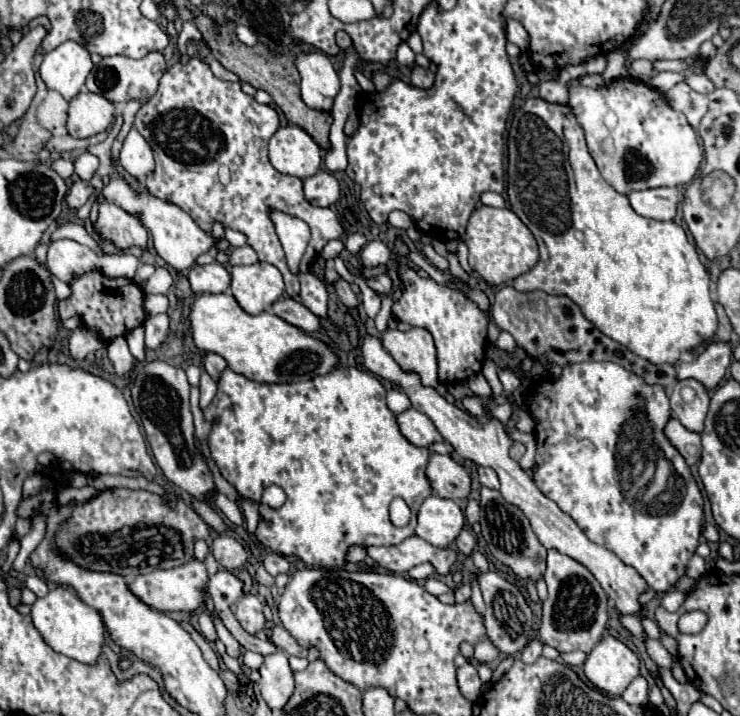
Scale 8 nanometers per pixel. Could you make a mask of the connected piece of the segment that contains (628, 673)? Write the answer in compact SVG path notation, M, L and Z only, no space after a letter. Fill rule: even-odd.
M613 635L603 637L585 661L587 679L609 695L621 695L639 675L639 657Z

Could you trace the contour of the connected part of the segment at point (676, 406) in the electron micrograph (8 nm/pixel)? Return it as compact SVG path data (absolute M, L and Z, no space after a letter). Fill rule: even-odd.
M685 379L685 381L677 381L675 389L673 389L673 395L671 395L671 411L673 415L689 429L689 431L695 431L695 433L701 433L703 431L703 421L705 421L705 415L707 415L707 409L709 409L709 391L695 379ZM681 387L691 387L695 389L695 399L685 403L679 395L679 389Z

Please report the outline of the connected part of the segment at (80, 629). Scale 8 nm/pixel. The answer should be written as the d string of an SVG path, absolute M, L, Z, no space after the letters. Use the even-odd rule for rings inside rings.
M55 587L45 597L31 605L31 619L35 629L41 633L43 641L57 653L73 657L81 663L95 663L103 651L105 625L97 609L85 605L73 591L65 587Z

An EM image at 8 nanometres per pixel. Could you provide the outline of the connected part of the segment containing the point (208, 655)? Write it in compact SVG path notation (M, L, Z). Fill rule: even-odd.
M181 623L189 633L191 633L191 637L195 639L195 643L199 645L199 649L203 651L203 657L205 657L205 661L209 663L209 667L213 667L215 671L219 671L219 655L217 655L217 651L213 649L213 645L201 635L201 633L197 633L189 623Z

